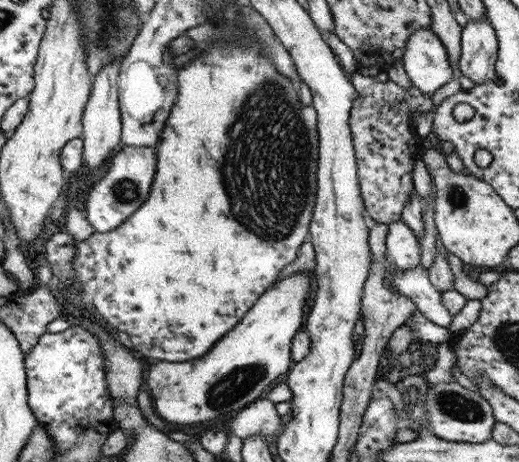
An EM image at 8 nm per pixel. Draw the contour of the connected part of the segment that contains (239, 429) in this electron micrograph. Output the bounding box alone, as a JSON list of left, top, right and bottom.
[228,398,283,439]

